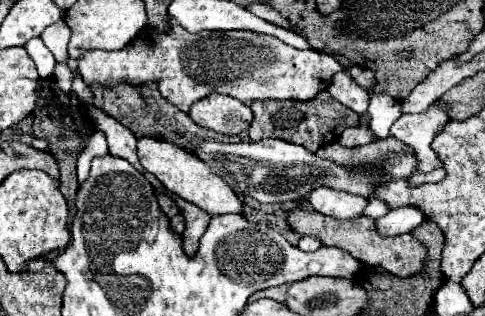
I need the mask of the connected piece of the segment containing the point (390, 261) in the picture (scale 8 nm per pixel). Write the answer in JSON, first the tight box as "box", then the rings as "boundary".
{"box":[288,209,424,277],"boundary":[[[294,209],[294,211],[288,211],[288,225],[300,237],[312,235],[312,237],[320,239],[322,245],[340,247],[340,249],[348,251],[354,259],[358,259],[366,265],[372,265],[372,267],[380,265],[380,267],[388,269],[390,273],[396,273],[398,277],[418,273],[424,263],[424,247],[420,245],[420,241],[416,241],[410,233],[396,235],[396,237],[384,237],[376,231],[374,219],[370,219],[370,217],[360,217],[360,219],[352,219],[352,221],[336,221],[332,217],[324,217],[322,213],[316,213],[316,211]]]}

